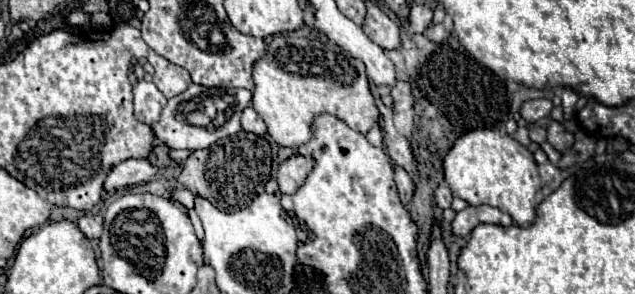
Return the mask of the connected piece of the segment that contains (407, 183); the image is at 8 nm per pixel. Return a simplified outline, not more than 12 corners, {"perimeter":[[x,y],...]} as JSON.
{"perimeter":[[394,165],[400,201],[408,205],[414,193],[414,181],[404,167]]}

